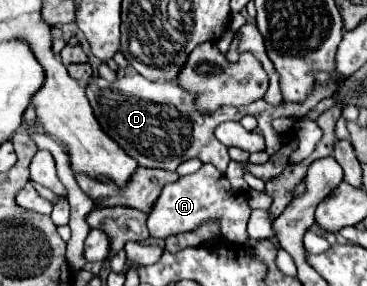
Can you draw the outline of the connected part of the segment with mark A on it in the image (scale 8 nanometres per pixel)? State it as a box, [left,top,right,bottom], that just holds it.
[148,165,250,245]

